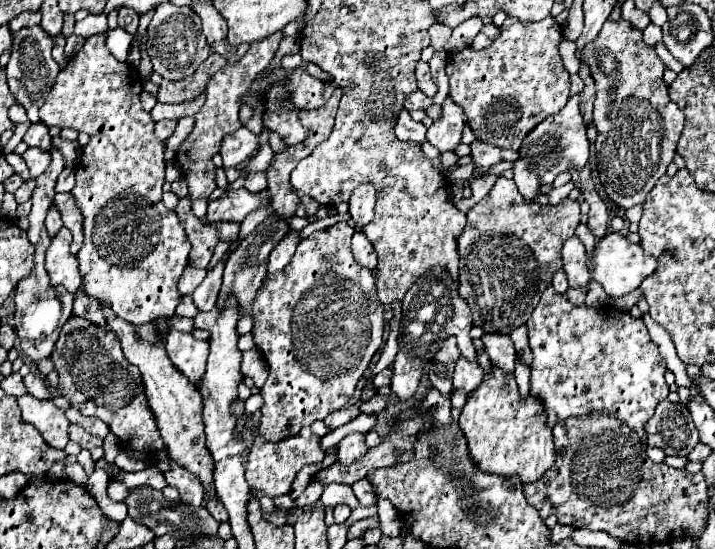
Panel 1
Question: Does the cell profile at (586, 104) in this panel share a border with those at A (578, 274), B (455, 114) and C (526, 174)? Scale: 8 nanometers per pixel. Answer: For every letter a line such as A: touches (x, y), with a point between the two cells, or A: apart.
A: apart
B: apart
C: touches (581, 111)

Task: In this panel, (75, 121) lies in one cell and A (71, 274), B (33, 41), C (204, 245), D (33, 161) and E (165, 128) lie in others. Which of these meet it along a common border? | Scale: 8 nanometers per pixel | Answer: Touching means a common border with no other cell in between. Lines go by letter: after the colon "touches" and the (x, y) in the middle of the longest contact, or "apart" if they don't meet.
A: touches (79, 271)
B: touches (46, 96)
C: touches (185, 234)
D: apart
E: touches (155, 135)

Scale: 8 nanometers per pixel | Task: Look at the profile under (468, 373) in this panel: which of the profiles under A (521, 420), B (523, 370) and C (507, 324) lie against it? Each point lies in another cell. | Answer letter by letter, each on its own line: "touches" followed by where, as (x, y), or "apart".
A: touches (477, 385)
B: apart
C: apart

